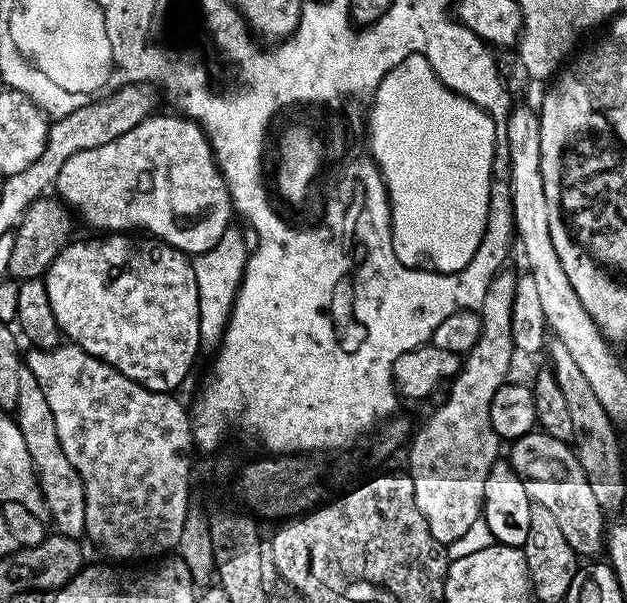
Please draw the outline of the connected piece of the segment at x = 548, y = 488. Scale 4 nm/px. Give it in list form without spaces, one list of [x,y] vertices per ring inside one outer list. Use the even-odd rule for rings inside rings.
[[[541,429],[532,430],[524,437],[513,440],[509,447],[510,468],[520,477],[530,502],[544,505],[544,509],[548,509],[556,516],[556,521],[560,524],[560,529],[564,533],[568,545],[572,545],[572,549],[579,557],[601,556],[598,554],[603,554],[604,551],[604,540],[608,534],[608,519],[600,505],[597,504],[595,494],[592,493],[592,485],[588,483],[588,477],[575,455],[575,448],[564,441],[556,441],[556,437],[548,437]]]

